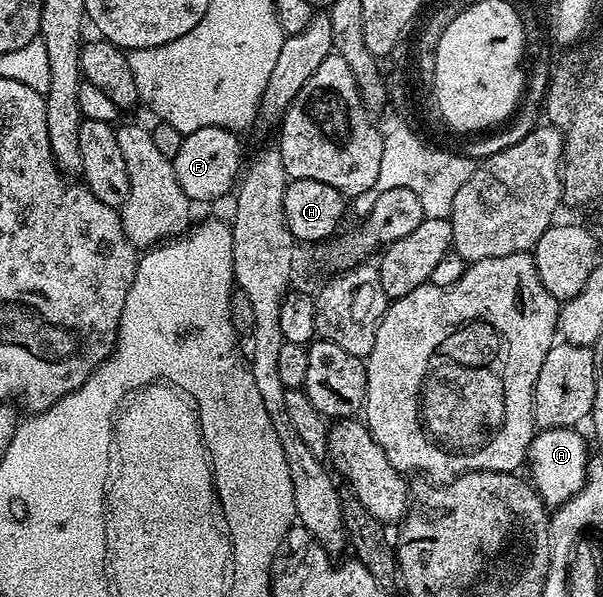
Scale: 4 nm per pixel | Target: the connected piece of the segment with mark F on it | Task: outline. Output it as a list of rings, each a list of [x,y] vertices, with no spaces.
[[[200,127],[200,131],[192,131],[183,136],[180,151],[173,157],[176,183],[180,183],[180,191],[184,191],[191,203],[198,201],[214,201],[226,192],[233,190],[243,166],[242,145],[238,142],[239,134],[224,127]]]

